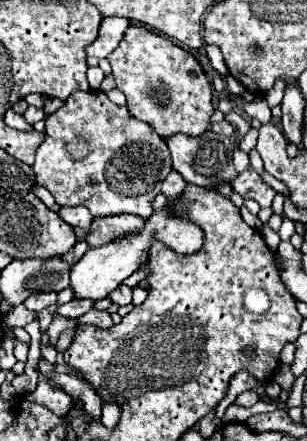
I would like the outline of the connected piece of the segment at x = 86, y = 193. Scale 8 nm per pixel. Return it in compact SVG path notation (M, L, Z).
M88 90L88 92L74 92L74 94L64 102L64 106L62 106L58 112L54 112L54 114L50 114L50 116L46 118L46 140L44 140L42 146L38 148L38 152L36 152L36 162L34 162L32 168L34 168L34 172L36 172L38 184L44 186L44 188L48 188L50 194L56 198L56 202L58 202L60 206L78 206L78 204L82 204L82 206L86 206L86 208L92 212L92 216L110 216L110 214L128 212L128 214L138 214L138 216L142 216L142 218L148 218L148 216L154 212L150 202L160 194L160 188L162 188L164 178L172 172L172 164L170 164L170 162L172 162L172 160L170 160L170 152L168 152L168 146L166 146L164 138L160 138L160 136L158 136L148 124L144 124L142 120L132 118L126 106L118 106L118 104L110 102L108 96L106 96L102 90Z

